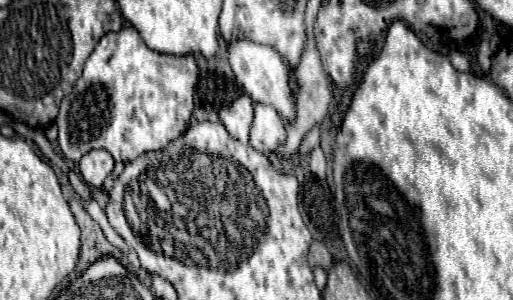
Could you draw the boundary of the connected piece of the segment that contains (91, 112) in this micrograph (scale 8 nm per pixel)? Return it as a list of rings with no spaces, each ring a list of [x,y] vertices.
[[[122,28],[120,32],[108,32],[98,42],[90,58],[86,60],[82,76],[76,80],[72,92],[62,98],[58,126],[58,146],[66,160],[80,162],[80,158],[94,150],[104,148],[112,152],[116,160],[128,162],[148,150],[162,150],[168,142],[176,140],[184,130],[194,110],[194,86],[198,82],[198,64],[192,56],[170,56],[150,50],[142,36],[134,28]]]

